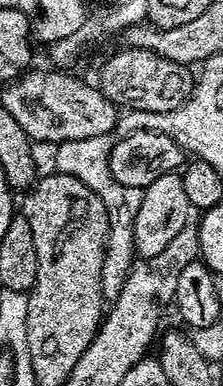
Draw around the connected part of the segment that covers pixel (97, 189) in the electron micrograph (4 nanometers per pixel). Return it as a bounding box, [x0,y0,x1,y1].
[54,135,143,300]

